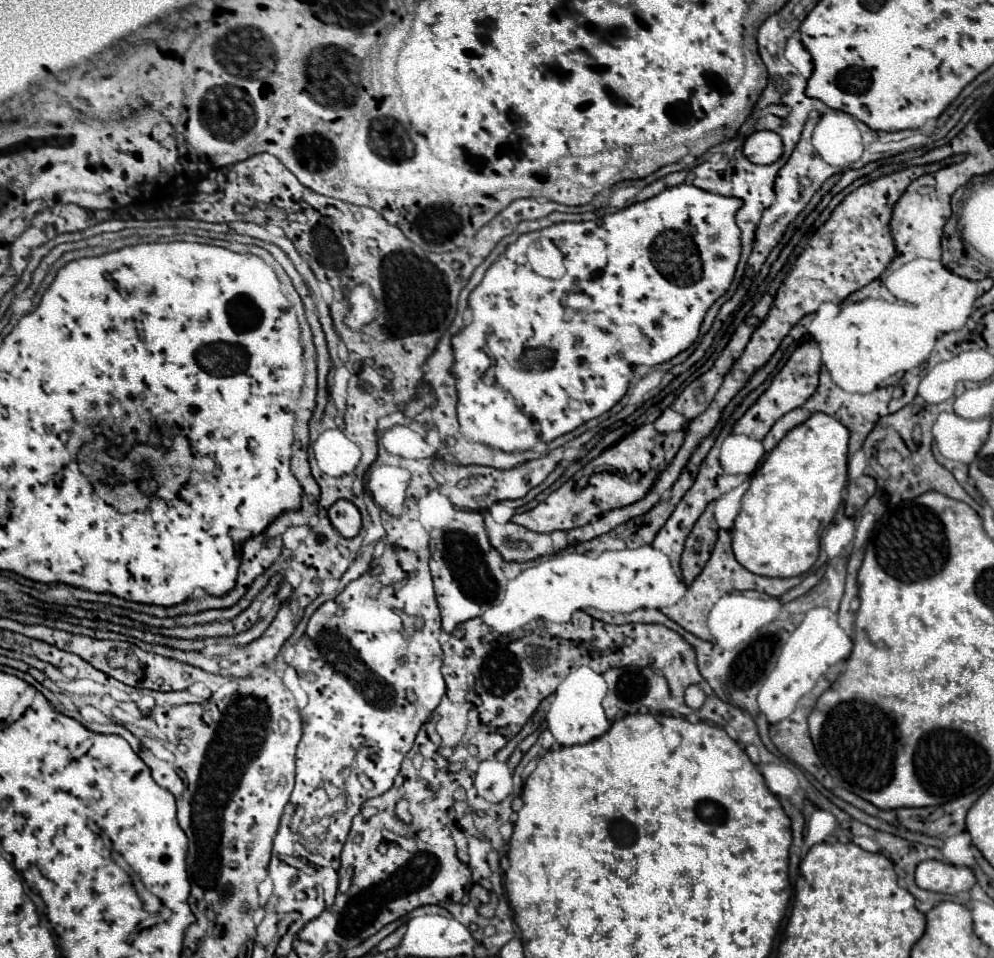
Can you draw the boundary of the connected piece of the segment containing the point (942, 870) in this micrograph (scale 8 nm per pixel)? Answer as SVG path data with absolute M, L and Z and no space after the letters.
M943 861L919 863L915 871L915 879L921 889L945 893L945 895L957 895L961 891L969 891L977 883L971 869L955 867Z

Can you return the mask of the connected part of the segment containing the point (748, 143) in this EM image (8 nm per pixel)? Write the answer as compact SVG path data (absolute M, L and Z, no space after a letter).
M755 131L749 139L745 139L743 155L757 165L775 163L783 155L781 137L773 131Z

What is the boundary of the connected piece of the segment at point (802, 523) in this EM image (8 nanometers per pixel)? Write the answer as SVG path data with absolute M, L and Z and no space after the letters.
M815 413L805 423L789 431L769 453L765 463L753 475L751 487L743 495L741 513L737 515L735 529L731 531L733 551L745 569L763 577L795 577L811 569L819 557L821 533L841 505L841 491L847 483L847 445L847 427L831 415Z

